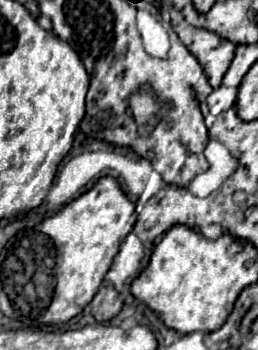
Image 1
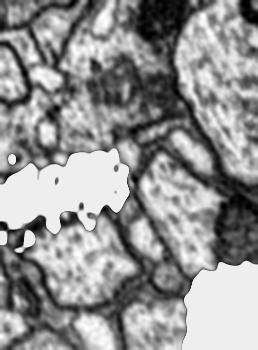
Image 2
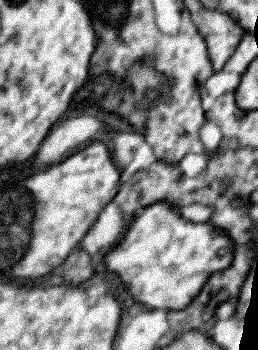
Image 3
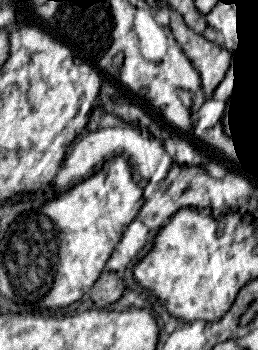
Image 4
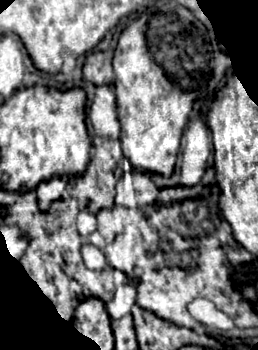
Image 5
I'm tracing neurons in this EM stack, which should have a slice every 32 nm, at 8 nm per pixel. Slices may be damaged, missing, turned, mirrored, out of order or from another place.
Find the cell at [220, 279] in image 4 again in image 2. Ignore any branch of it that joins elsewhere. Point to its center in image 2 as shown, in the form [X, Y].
[85, 264]

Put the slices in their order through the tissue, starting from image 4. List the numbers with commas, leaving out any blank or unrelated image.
4, 1, 3, 5, 2

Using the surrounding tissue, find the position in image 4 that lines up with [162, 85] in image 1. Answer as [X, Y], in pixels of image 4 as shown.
[153, 93]

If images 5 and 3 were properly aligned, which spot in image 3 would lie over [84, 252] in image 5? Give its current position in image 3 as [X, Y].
[213, 145]

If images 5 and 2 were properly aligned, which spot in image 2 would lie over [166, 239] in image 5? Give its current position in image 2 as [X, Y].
[117, 99]

